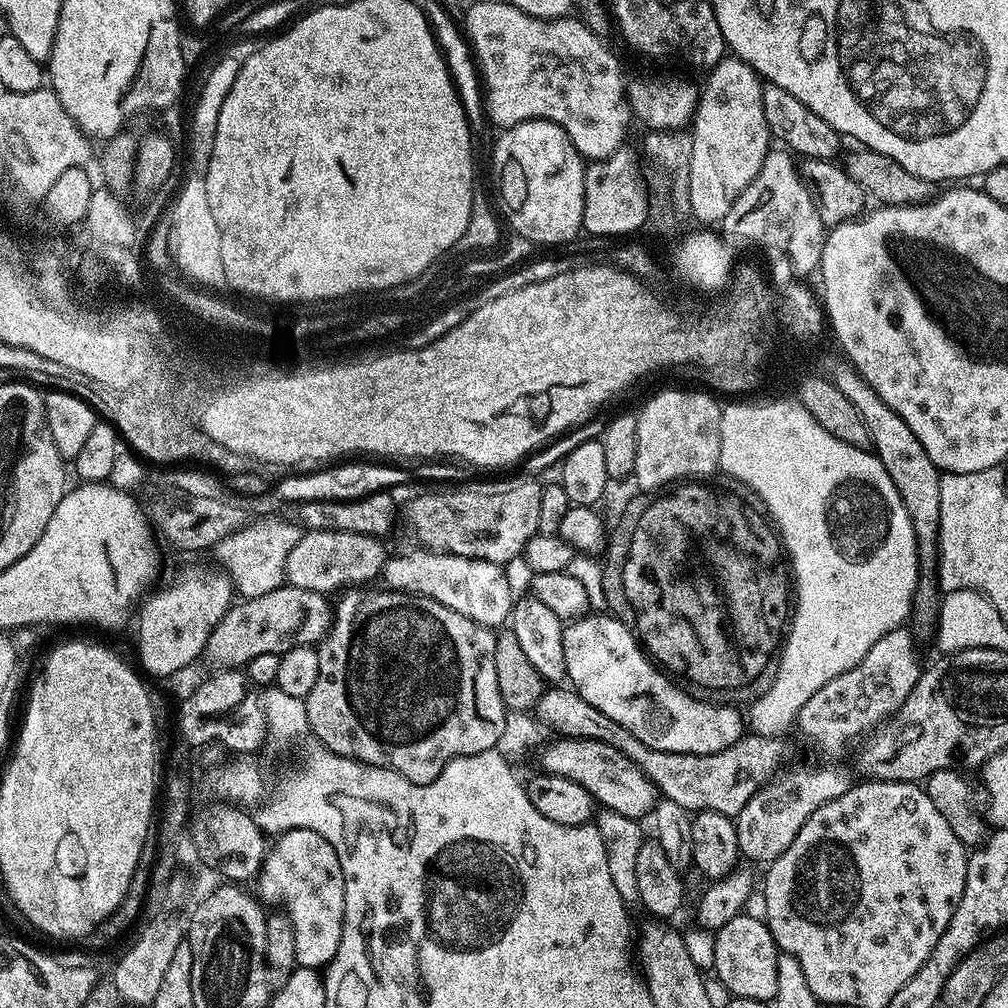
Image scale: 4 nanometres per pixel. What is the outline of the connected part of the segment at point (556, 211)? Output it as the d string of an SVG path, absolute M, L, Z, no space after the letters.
M531 120L499 133L492 148L492 164L496 167L496 188L500 191L500 208L508 219L513 233L528 238L535 246L541 244L564 244L584 227L584 170L586 161L562 130L554 122Z

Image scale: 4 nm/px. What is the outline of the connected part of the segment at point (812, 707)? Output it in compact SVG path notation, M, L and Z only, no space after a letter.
M904 626L884 634L874 646L870 647L870 650L866 651L862 662L858 662L853 668L846 670L846 674L838 674L838 678L830 678L830 682L826 682L826 686L822 686L822 690L818 690L818 694L814 694L814 698L810 698L810 702L806 702L806 706L802 706L802 710L796 715L795 727L800 728L801 734L822 755L842 755L856 739L859 741L861 738L867 737L875 732L884 721L891 720L902 706L902 702L906 702L906 698L910 698L910 690L914 690L922 671L920 656L916 653L916 643L918 643L917 637Z

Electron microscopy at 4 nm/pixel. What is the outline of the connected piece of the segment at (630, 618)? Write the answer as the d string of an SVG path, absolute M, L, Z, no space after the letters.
M704 478L699 482L680 482L669 486L659 494L636 494L624 508L620 521L611 525L610 535L606 540L603 553L604 569L600 572L600 588L604 591L604 600L608 603L607 611L631 630L632 635L642 645L645 653L665 673L689 680L691 687L705 688L713 692L713 697L736 706L744 706L760 699L770 685L776 681L778 653L786 636L786 625L790 620L790 568L786 563L786 551L777 529L774 527L763 502L742 482L731 478Z

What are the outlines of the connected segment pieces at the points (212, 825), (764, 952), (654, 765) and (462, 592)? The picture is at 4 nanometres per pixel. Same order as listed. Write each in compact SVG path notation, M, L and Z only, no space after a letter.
M220 802L202 813L190 828L192 840L199 858L227 881L244 884L253 881L264 865L268 853L266 834L257 826L255 817L245 809L231 803Z
M748 915L730 918L726 926L715 929L714 966L711 971L732 998L772 1002L778 994L778 958L781 951L777 948L767 923L759 915Z
M568 686L549 687L536 703L534 716L541 725L544 723L546 727L553 728L557 737L606 742L606 746L614 746L614 750L626 754L630 762L644 771L663 799L678 803L691 814L717 812L736 817L742 806L746 806L746 802L750 802L750 798L754 798L754 794L758 794L762 785L777 775L785 763L783 739L755 734L741 736L738 742L734 742L734 746L726 746L726 750L718 750L718 754L654 750L646 746L646 742L642 742L639 736L630 734L626 726L618 726L614 718L606 718L602 710L586 702L586 698Z
M419 546L414 550L401 556L389 555L385 559L382 569L385 589L408 592L411 596L429 596L434 598L434 602L442 602L442 606L450 606L450 610L458 610L458 614L478 622L483 628L496 630L509 623L514 595L512 584L504 573L507 571L501 565Z

